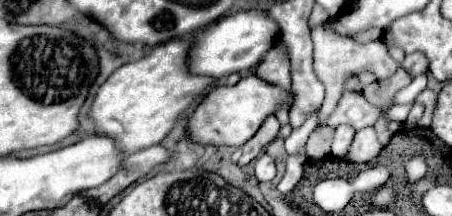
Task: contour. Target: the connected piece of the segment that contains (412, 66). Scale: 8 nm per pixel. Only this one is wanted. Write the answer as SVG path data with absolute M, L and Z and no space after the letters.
M421 52L405 56L405 60L401 62L401 68L407 70L411 74L411 78L415 78L419 74L427 74L427 66L429 66L429 62L427 62L427 58Z

